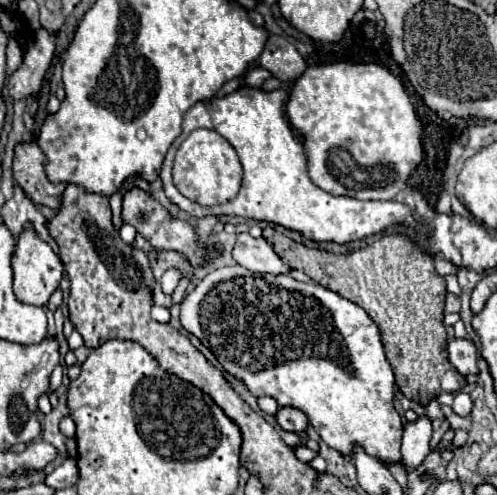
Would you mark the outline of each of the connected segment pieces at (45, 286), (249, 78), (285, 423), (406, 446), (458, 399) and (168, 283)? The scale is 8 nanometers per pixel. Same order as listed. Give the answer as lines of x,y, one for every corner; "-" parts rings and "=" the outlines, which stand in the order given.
26,228
20,234
18,246
12,256
12,270
14,270
14,294
20,302
30,306
46,306
50,296
56,292
60,280
62,280
62,262
52,252
52,248
42,242
30,228
=
256,68
254,72
248,72
246,74
246,86
252,86
252,88
260,88
262,86
262,82
264,80
268,80
268,78
272,78
272,74
268,72
268,70
264,70
264,68
=
278,408
276,422
280,424
282,430
288,430
288,432
304,432
308,426
306,414
298,408
=
418,418
416,422
408,422
402,436
402,468
404,472
416,470
424,458
430,454
430,436
432,422
428,418
=
458,392
454,396
454,404
452,404
452,410
458,414
458,416
468,416
472,412
472,400
466,392
=
168,268
168,270
164,272
164,276
162,276
162,282
160,282
162,290
164,290
166,294
172,294
172,292
174,292
174,288
178,286
180,278
182,278
182,274
180,274
180,270
178,270
178,268

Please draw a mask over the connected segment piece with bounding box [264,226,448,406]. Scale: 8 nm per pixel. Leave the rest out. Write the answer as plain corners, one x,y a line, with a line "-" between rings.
272,226
264,228
264,238
272,244
274,252
290,268
302,270
316,284
344,296
368,312
368,316
382,330
382,344
386,358
396,374
400,392
422,406
442,394
440,378
448,372
446,330
444,330
444,298
446,282
434,270
434,258
424,254
412,240
400,234
384,236
366,248
350,254
332,254
316,248
306,248
282,234

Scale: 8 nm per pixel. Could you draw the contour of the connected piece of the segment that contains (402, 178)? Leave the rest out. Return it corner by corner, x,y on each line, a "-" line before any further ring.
338,62
312,66
298,80
286,104
292,126
304,134
308,172
316,186
330,194
344,194
360,200
394,200
406,188
412,170
422,162
420,120
402,82
380,64

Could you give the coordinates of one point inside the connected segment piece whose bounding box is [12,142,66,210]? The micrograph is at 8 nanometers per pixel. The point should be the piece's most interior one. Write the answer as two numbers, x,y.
28,168

